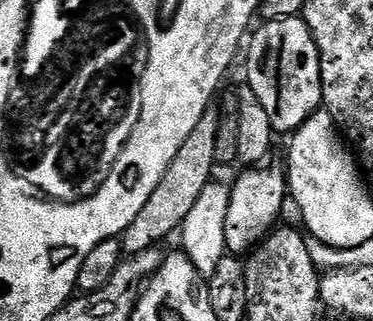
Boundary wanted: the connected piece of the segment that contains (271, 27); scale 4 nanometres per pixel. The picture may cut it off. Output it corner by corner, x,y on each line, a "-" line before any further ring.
302,17
290,18
289,20
273,20
263,22
260,30
255,35
252,33
251,47
247,50
247,82
246,85
261,100
261,108
269,115
276,132
294,132
299,129
309,116
320,109
323,100
321,88
321,64
317,44
309,32
309,28
303,23

